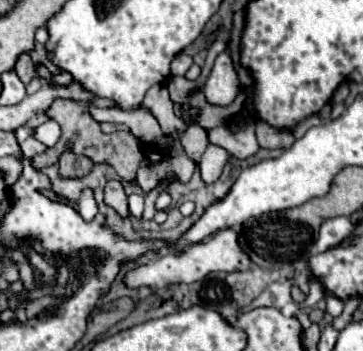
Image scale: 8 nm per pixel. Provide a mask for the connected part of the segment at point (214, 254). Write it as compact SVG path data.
M230 229L230 231L218 231L212 239L206 239L206 243L188 247L186 251L182 251L182 255L160 255L152 263L136 267L134 271L130 271L126 275L126 285L136 287L136 289L148 287L154 291L154 289L162 289L166 285L174 285L174 283L194 283L214 271L246 271L250 267L252 267L250 257L238 245L236 231Z

